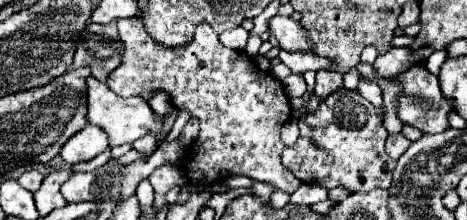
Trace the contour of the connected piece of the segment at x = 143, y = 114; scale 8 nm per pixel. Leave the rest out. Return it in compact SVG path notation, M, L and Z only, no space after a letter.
M87 78L87 106L89 106L89 114L87 120L93 126L103 128L109 134L109 146L119 146L119 144L133 144L135 140L151 134L155 136L157 142L163 142L161 132L163 132L163 116L155 114L149 106L149 102L141 96L133 96L133 98L121 98L117 94L113 94L113 90L109 90L107 84L99 82L97 78Z

